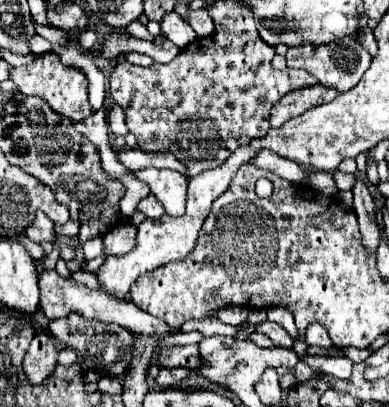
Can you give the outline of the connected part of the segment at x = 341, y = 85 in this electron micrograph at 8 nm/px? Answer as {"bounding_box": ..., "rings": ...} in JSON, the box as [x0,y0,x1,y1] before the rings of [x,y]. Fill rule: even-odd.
{"bounding_box":[287,35,371,93],"rings":[[[345,35],[339,39],[333,39],[327,45],[315,45],[315,43],[299,43],[295,47],[287,49],[287,65],[295,67],[295,69],[305,69],[309,71],[313,77],[317,77],[317,81],[321,85],[333,87],[341,93],[349,91],[351,87],[355,87],[359,83],[359,79],[363,77],[363,73],[369,69],[371,65],[371,55],[369,51],[359,43],[359,35]]]}

